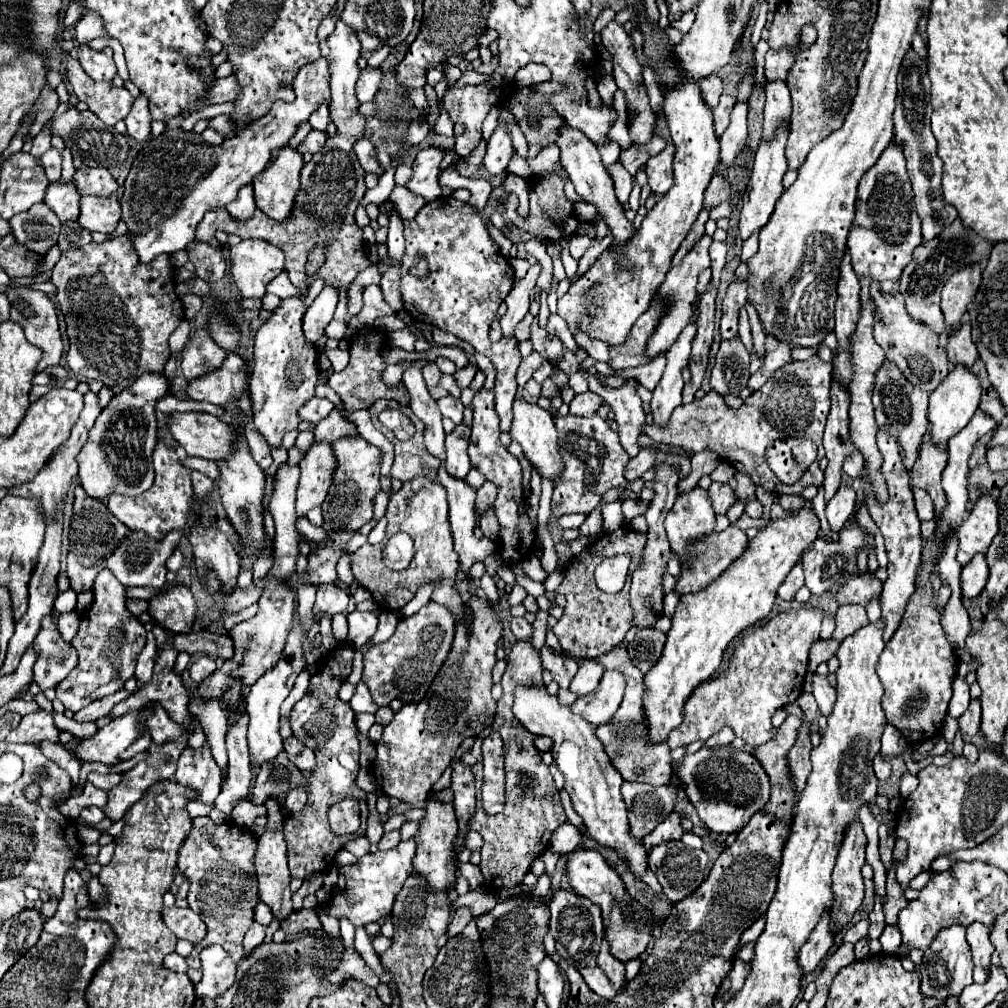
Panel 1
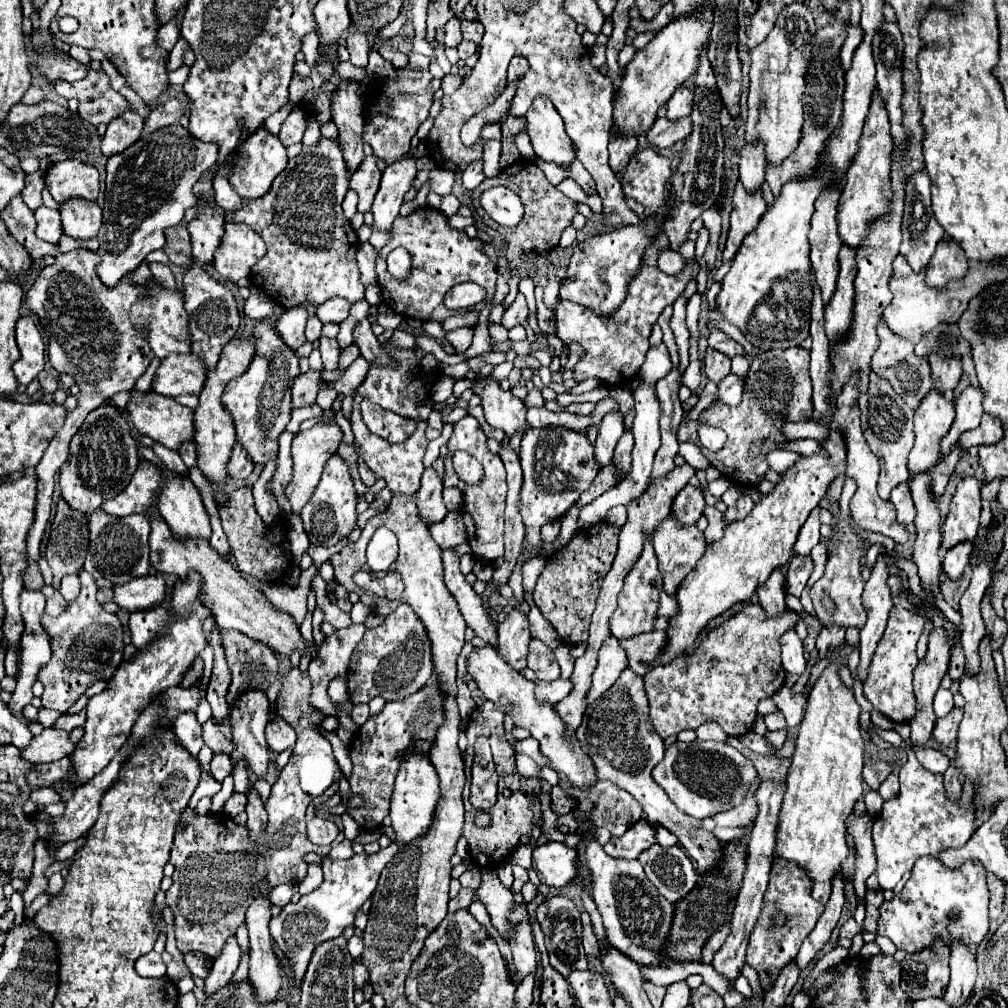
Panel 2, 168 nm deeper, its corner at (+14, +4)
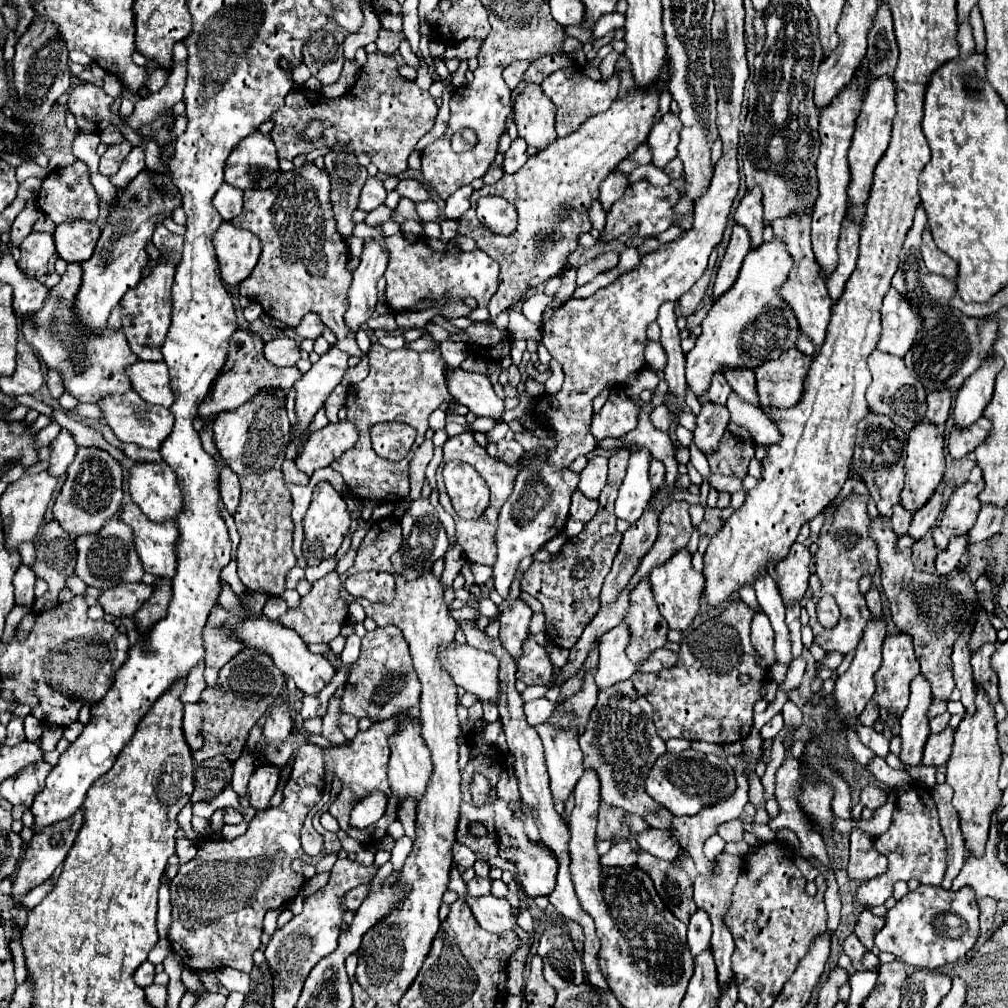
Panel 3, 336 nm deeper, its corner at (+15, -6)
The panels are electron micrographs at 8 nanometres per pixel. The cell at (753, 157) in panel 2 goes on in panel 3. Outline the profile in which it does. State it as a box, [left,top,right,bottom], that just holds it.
[735,187,763,247]

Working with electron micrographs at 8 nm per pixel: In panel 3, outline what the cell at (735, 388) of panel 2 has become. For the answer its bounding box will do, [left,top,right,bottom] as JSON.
[693,401,731,453]

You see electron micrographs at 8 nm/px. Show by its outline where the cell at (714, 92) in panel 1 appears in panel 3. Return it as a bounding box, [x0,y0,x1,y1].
[647,111,681,169]

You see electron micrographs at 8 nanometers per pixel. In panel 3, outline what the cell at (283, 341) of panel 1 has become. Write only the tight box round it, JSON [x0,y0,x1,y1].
[213,389,297,595]

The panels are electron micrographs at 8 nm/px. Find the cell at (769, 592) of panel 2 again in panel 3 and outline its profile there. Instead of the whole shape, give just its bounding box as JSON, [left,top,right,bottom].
[751,611,775,667]

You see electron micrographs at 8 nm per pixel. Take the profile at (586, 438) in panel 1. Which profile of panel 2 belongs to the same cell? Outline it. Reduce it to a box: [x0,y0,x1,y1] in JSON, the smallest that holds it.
[518,427,598,549]

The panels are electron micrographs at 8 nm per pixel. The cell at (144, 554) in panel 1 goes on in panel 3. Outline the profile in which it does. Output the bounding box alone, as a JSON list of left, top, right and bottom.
[75,515,145,591]

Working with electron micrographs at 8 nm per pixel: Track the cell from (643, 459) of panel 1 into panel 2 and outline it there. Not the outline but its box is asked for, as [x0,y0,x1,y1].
[576,465,616,507]

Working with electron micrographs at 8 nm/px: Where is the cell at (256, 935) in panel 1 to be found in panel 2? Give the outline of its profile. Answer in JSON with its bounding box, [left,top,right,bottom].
[202,937,240,997]

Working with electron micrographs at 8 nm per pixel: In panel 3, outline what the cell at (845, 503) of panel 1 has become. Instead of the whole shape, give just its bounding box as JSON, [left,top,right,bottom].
[775,543,811,603]

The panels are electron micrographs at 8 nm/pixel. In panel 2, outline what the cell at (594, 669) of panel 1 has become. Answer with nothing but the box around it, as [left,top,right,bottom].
[534,679,570,703]

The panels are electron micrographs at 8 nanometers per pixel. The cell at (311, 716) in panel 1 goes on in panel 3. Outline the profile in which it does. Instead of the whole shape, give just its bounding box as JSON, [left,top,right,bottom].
[167,731,325,971]

